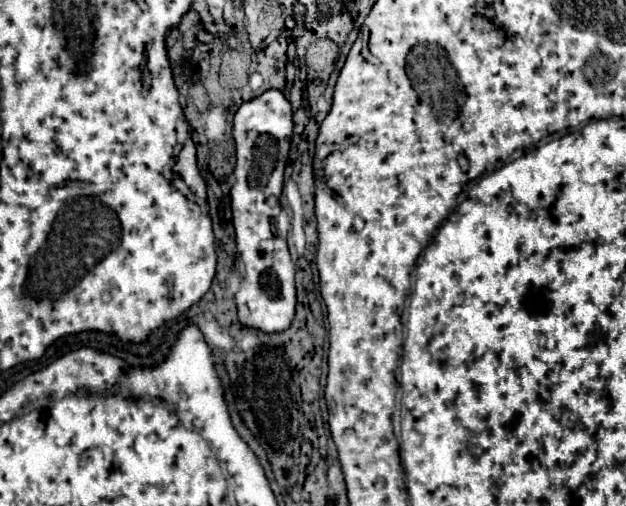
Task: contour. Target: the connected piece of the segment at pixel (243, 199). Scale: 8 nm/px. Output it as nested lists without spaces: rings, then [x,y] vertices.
[[[276,89],[262,93],[260,97],[244,103],[234,115],[234,141],[236,141],[236,167],[234,185],[230,189],[232,201],[232,223],[236,231],[236,275],[240,277],[240,289],[236,293],[238,319],[250,329],[264,333],[282,333],[290,327],[296,313],[296,285],[294,285],[294,263],[288,253],[288,245],[278,237],[274,229],[274,219],[280,215],[280,193],[282,177],[288,161],[288,149],[292,139],[292,105]]]

